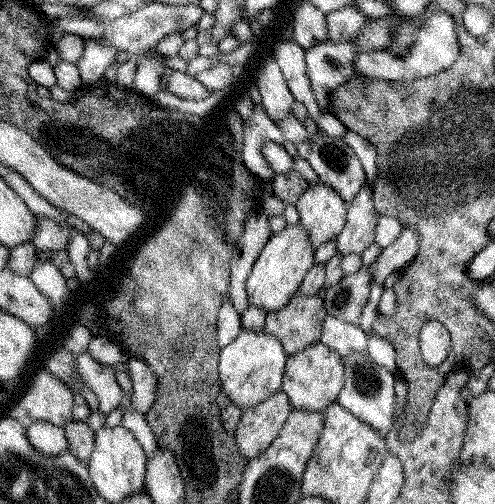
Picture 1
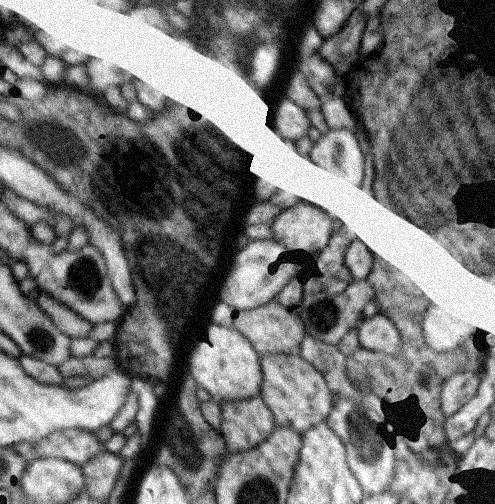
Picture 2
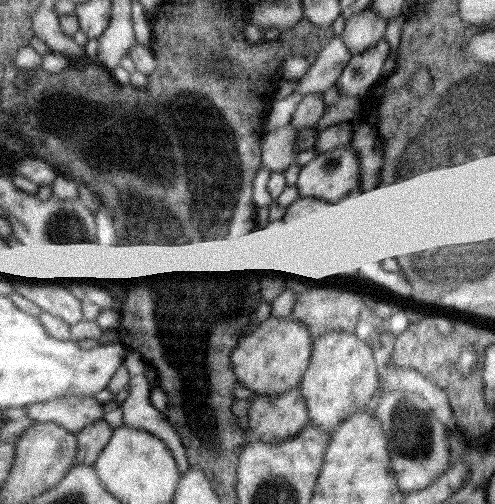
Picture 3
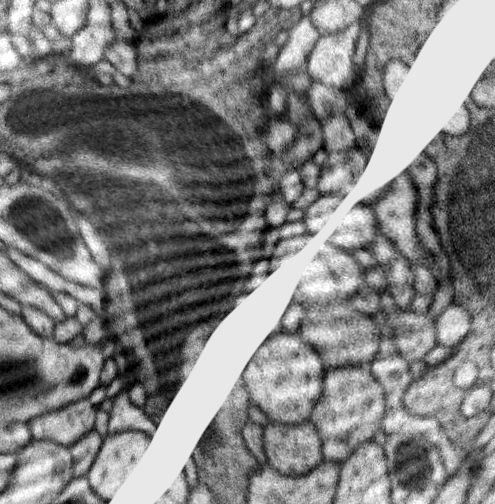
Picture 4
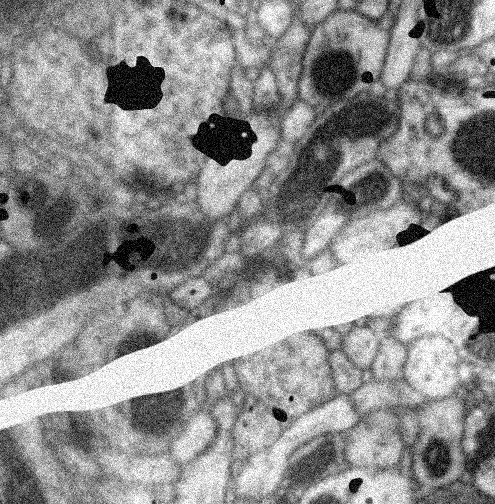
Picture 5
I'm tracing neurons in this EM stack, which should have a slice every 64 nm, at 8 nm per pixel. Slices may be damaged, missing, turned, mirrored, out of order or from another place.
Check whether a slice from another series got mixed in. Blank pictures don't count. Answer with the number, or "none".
5

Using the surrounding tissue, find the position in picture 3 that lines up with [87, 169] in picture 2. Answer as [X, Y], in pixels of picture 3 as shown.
[77, 132]

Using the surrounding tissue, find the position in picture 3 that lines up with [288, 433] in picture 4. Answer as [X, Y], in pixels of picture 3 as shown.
[273, 399]

